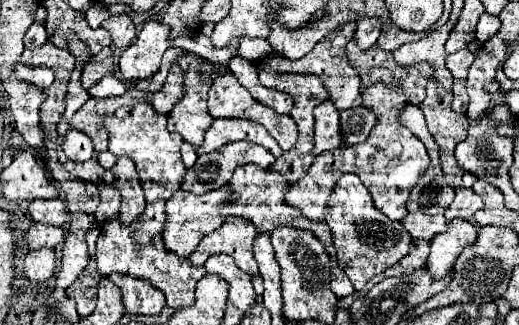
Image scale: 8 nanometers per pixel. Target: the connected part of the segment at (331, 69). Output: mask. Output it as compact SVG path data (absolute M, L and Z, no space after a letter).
M347 23L347 27L339 27L335 31L331 31L325 39L321 39L313 51L309 51L307 57L301 57L297 61L291 61L291 59L283 59L281 55L269 55L267 57L267 65L275 71L291 71L291 73L315 73L321 77L323 85L327 87L329 91L329 99L335 103L337 111L343 111L343 109L349 109L353 107L355 99L359 97L359 75L357 71L347 63L347 55L345 55L345 45L353 39L355 35L355 23Z

